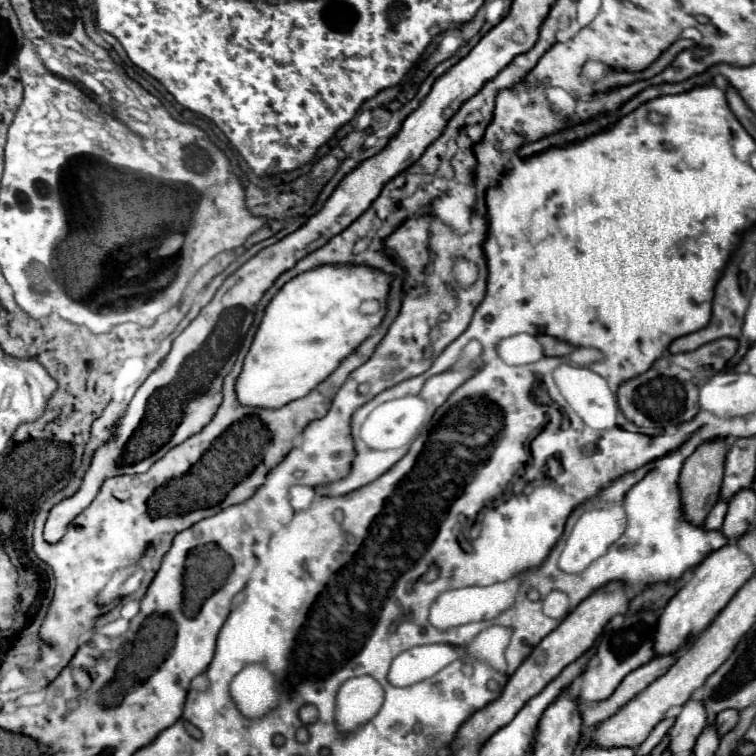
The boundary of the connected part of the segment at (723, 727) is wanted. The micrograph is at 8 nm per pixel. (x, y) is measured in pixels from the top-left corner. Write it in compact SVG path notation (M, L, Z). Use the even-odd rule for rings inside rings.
M722 711L716 717L716 733L718 733L718 737L724 737L728 731L732 731L736 723L738 723L738 713L736 711Z

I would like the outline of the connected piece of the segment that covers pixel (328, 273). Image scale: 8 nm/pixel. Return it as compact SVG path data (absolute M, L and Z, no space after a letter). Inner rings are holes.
M318 265L290 279L266 307L264 319L256 331L244 369L236 381L238 399L252 407L282 407L294 399L308 395L322 383L372 331L386 315L390 285L394 277L368 265Z

